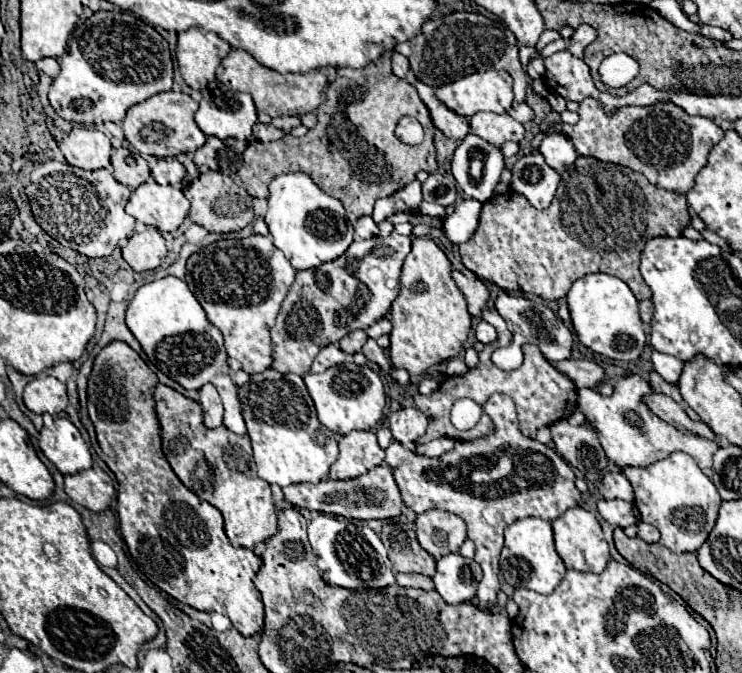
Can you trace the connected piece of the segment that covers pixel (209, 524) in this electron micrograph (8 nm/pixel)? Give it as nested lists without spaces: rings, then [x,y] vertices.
[[[125,342],[107,344],[95,358],[93,370],[89,374],[87,404],[89,416],[97,432],[99,446],[105,454],[105,464],[117,476],[117,514],[121,522],[121,534],[127,542],[129,554],[139,566],[139,570],[161,590],[179,602],[185,602],[203,612],[221,612],[233,626],[245,634],[253,636],[263,628],[263,602],[253,586],[253,576],[261,568],[261,558],[247,548],[235,548],[227,540],[223,530],[221,512],[209,502],[201,500],[195,492],[185,488],[185,484],[173,474],[163,450],[161,450],[161,430],[157,422],[153,390],[157,386],[157,374],[145,364],[145,360]]]

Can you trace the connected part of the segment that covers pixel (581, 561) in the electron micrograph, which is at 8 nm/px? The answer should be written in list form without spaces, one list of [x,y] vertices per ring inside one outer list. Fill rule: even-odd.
[[[575,506],[569,508],[563,516],[559,516],[553,524],[553,538],[555,538],[555,550],[561,556],[561,560],[565,562],[565,568],[573,568],[579,572],[593,572],[593,574],[601,574],[609,562],[609,546],[603,538],[601,526],[595,518],[595,514]]]

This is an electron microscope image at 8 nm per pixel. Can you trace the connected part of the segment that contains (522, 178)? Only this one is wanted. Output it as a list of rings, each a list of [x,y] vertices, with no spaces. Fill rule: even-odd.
[[[539,152],[527,154],[513,166],[513,190],[523,194],[535,208],[547,208],[555,198],[559,174]]]

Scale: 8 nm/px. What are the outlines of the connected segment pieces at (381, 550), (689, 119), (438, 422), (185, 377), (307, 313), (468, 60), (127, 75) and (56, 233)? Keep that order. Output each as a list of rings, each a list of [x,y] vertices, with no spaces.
[[[313,514],[309,520],[309,542],[317,556],[317,566],[327,584],[341,588],[385,588],[395,584],[391,562],[381,538],[367,526],[355,526],[351,520],[327,514]]]
[[[595,98],[579,102],[579,122],[569,126],[565,122],[553,122],[553,132],[563,132],[575,144],[579,156],[591,156],[601,162],[613,162],[641,172],[651,184],[687,194],[697,172],[707,164],[709,150],[723,138],[723,130],[709,118],[689,116],[671,102],[657,102],[653,106],[625,106],[617,114],[607,116]]]
[[[523,344],[521,350],[525,354],[525,360],[517,370],[503,372],[503,370],[495,368],[489,354],[483,354],[483,358],[479,360],[479,364],[475,368],[467,370],[463,376],[449,376],[439,386],[439,390],[435,390],[431,396],[419,396],[417,394],[415,406],[427,416],[429,426],[427,426],[427,432],[423,434],[423,438],[419,438],[415,444],[425,444],[425,442],[431,442],[431,440],[443,438],[443,436],[453,438],[453,440],[475,440],[475,438],[485,438],[485,436],[493,434],[493,422],[487,414],[481,414],[479,424],[475,428],[467,430],[467,432],[461,432],[451,424],[449,410],[451,410],[453,402],[459,400],[459,398],[471,398],[479,406],[483,406],[487,402],[487,398],[495,392],[511,396],[511,400],[515,400],[515,408],[517,408],[517,414],[519,414],[519,428],[527,438],[535,438],[535,432],[541,426],[551,426],[557,420],[569,418],[577,410],[577,388],[575,388],[575,384],[565,374],[561,374],[555,366],[551,366],[537,346]]]
[[[165,276],[161,280],[143,284],[127,308],[127,326],[141,342],[149,360],[169,378],[177,380],[183,388],[199,390],[207,382],[215,384],[225,408],[223,426],[235,434],[247,432],[237,398],[237,386],[229,376],[221,330],[207,320],[205,310],[187,288],[185,280],[177,276]]]
[[[391,232],[387,238],[355,238],[341,258],[325,262],[325,266],[313,270],[297,272],[271,330],[271,368],[281,374],[293,372],[305,376],[313,358],[323,346],[339,342],[345,334],[357,328],[367,330],[373,322],[387,316],[393,300],[401,290],[401,266],[409,250],[411,238],[397,232]]]
[[[451,12],[447,16],[427,20],[419,36],[399,44],[395,50],[409,60],[409,68],[415,78],[433,88],[455,82],[457,78],[473,72],[483,72],[483,64],[487,58],[495,70],[505,70],[511,74],[515,82],[515,100],[525,102],[527,98],[527,74],[523,72],[517,56],[517,40],[501,20],[489,20],[487,16],[471,12]]]
[[[125,10],[95,12],[81,22],[59,64],[61,72],[51,84],[49,102],[61,118],[85,126],[107,120],[121,124],[133,104],[171,90],[173,84],[173,62],[167,40],[151,24]]]
[[[49,160],[31,172],[31,182],[25,186],[25,192],[37,224],[59,244],[89,258],[109,256],[123,238],[133,234],[135,218],[125,214],[131,190],[125,184],[119,184],[105,168],[81,170],[67,162]]]

